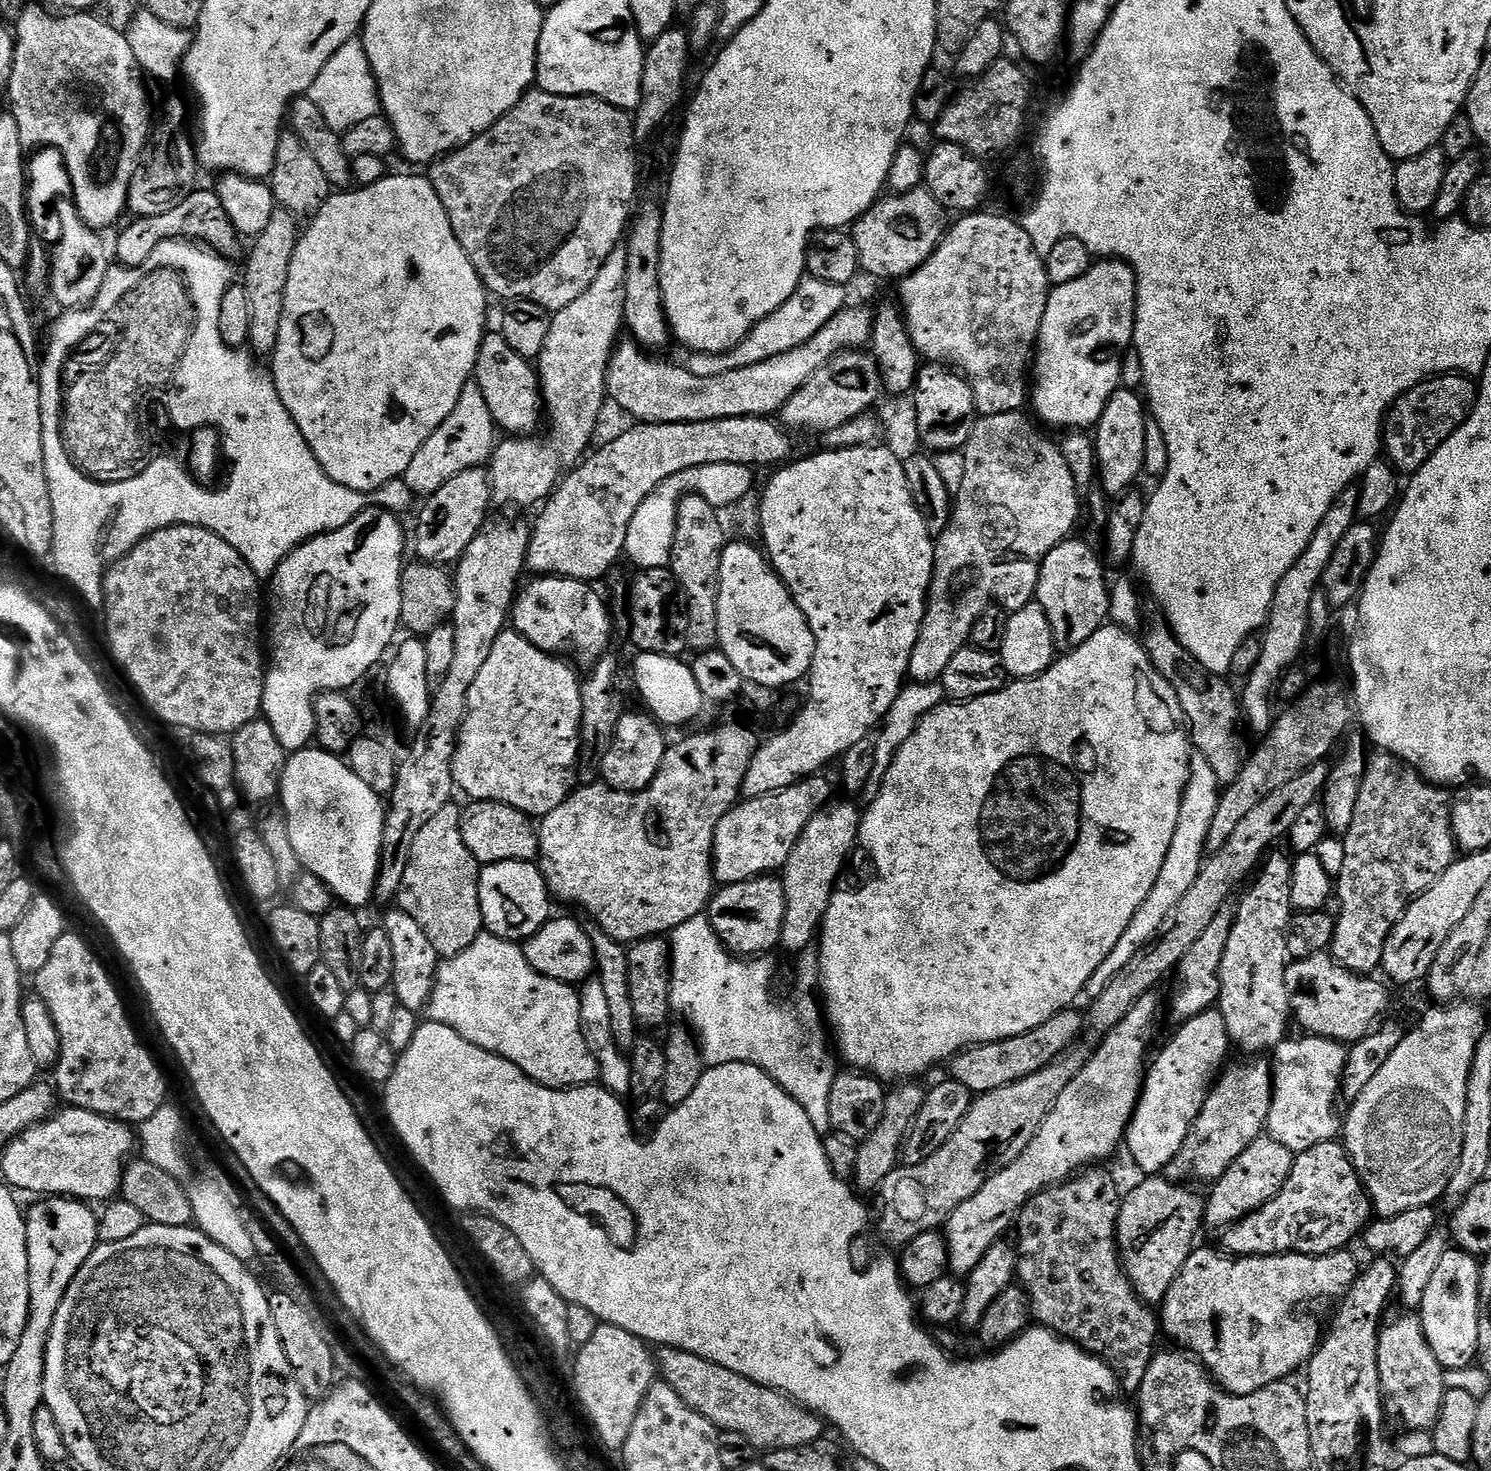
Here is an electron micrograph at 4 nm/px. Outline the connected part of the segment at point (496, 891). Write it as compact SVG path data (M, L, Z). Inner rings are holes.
M511 860L498 864L485 864L480 869L478 889L478 912L482 924L491 935L523 942L530 939L546 922L553 919L554 897L548 891L548 883L540 871L539 863L531 860Z

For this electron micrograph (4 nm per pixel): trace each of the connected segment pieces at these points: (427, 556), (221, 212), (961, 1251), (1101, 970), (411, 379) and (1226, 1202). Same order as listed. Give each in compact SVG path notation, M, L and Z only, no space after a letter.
M483 467L463 470L450 478L437 492L423 502L420 521L416 524L416 552L425 564L452 566L479 535L489 519L488 507L494 504L492 482Z
M197 190L191 192L174 210L166 210L166 214L154 214L153 216L142 216L131 221L133 224L129 228L124 228L120 232L120 237L114 244L114 256L121 265L129 270L135 268L143 269L148 263L150 254L158 250L160 244L169 242L195 242L205 249L211 250L218 256L232 258L240 252L242 237L235 228L219 195L212 192Z
M1153 990L1142 998L1138 998L1130 1014L1126 1014L1126 1018L1122 1018L1122 1022L1118 1022L1118 1026L1114 1026L1114 1030L1108 1032L1096 1051L1092 1053L1092 1057L1086 1062L1084 1069L1078 1074L1078 1078L1074 1078L1074 1082L1070 1082L1066 1090L1058 1094L1058 1102L1054 1102L1050 1114L1046 1114L1030 1146L1022 1150L1020 1157L994 1173L977 1192L950 1214L946 1223L946 1239L948 1242L947 1271L951 1275L953 1272L960 1278L968 1277L974 1270L974 1266L982 1262L986 1250L990 1250L990 1246L1001 1243L1003 1236L1000 1235L1010 1231L1011 1228L1013 1231L1024 1207L1039 1192L1045 1192L1048 1188L1071 1180L1081 1170L1095 1165L1092 1164L1095 1160L1104 1160L1107 1156L1114 1155L1119 1144L1121 1147L1128 1131L1128 1121L1136 1113L1136 1104L1140 1100L1140 1089L1146 1075L1144 1059L1147 1058L1148 1051L1151 1050L1152 1043L1160 1032L1160 1015L1164 1016L1166 1012L1165 1005L1160 1005L1158 993L1159 991Z
M1193 755L1190 760L1188 782L1184 785L1184 800L1180 803L1178 826L1172 838L1172 845L1166 854L1166 862L1163 863L1162 870L1159 872L1158 880L1142 906L1135 912L1130 926L1111 950L1111 954L1091 976L1084 990L1079 992L1073 1004L1075 1009L1087 1010L1092 1007L1093 1002L1109 985L1111 978L1114 978L1114 975L1130 962L1134 954L1140 952L1163 929L1164 920L1169 916L1170 910L1182 900L1182 895L1190 890L1190 886L1194 884L1200 872L1201 864L1206 859L1204 848L1206 849L1208 844L1208 830L1210 822L1214 820L1214 810L1220 804L1221 791L1222 785L1218 782L1214 770L1210 770L1210 764L1204 756Z
M388 174L383 180L374 182L373 185L357 187L356 192L346 192L350 190L340 190L329 196L328 200L315 216L307 221L306 227L303 229L300 241L296 243L294 250L294 258L290 262L290 274L286 282L286 294L284 295L284 309L282 310L282 325L287 326L281 331L278 341L278 351L271 355L270 371L276 382L278 394L284 393L284 405L289 414L294 418L294 422L300 427L300 433L304 435L306 442L312 440L310 444L316 444L316 449L312 452L316 455L320 452L316 460L323 466L324 472L331 480L338 482L342 486L346 486L355 492L365 494L375 494L379 488L385 488L391 480L399 480L403 477L410 462L418 450L422 449L423 444L440 426L442 422L449 418L450 412L458 405L458 400L462 395L463 387L473 379L476 371L476 363L480 357L480 347L486 335L484 327L488 324L488 300L490 301L490 293L484 287L484 283L480 281L480 275L476 272L472 259L466 254L466 250L460 244L460 240L456 237L456 232L452 229L452 223L448 217L448 211L444 208L444 203L438 198L438 194L434 190L431 179L427 175L424 176L393 176Z
M1271 1138L1255 1140L1239 1158L1222 1174L1222 1178L1211 1185L1209 1196L1206 1196L1203 1223L1217 1230L1223 1230L1230 1224L1236 1224L1254 1210L1266 1206L1283 1190L1286 1178L1292 1169L1294 1153L1286 1146L1277 1144Z

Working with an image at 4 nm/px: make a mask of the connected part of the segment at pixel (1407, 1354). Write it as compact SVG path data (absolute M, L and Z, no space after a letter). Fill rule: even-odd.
M1406 1312L1392 1324L1381 1327L1378 1346L1380 1386L1387 1415L1404 1422L1411 1431L1429 1431L1440 1416L1448 1389L1446 1370L1441 1366L1424 1334L1419 1313Z

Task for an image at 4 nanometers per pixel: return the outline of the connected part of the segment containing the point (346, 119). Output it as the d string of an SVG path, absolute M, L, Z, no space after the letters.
M359 39L346 40L344 45L336 49L334 58L330 58L326 66L322 66L316 84L320 86L324 84L328 101L323 101L320 108L326 123L336 133L346 133L354 126L358 126L358 122L366 122L366 118L381 111L380 90L376 87L376 76L372 73L368 55Z

